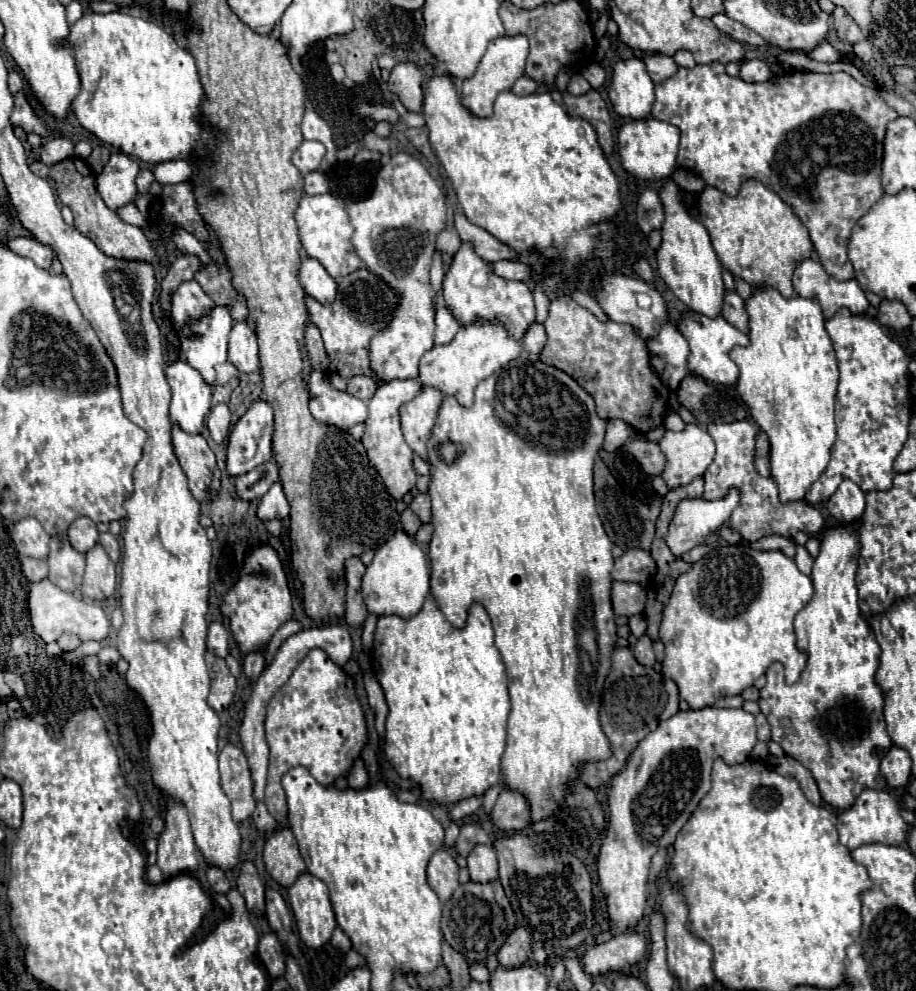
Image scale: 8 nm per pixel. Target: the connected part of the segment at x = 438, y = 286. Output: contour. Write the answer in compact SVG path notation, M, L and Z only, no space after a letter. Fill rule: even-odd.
M436 250L434 252L434 260L432 260L432 272L430 272L430 282L432 282L432 288L436 292L436 304L440 302L440 292L442 292L442 278L444 278L444 270L442 270L442 250Z

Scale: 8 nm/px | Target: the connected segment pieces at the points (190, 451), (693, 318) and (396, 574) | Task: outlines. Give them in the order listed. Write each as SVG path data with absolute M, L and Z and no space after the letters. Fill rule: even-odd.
M172 424L172 446L188 478L192 496L198 502L208 502L210 496L206 492L212 480L212 472L216 468L216 458L206 440L200 434L188 434L180 426Z
M694 310L682 312L678 322L676 322L676 330L686 338L688 346L690 346L690 356L688 356L688 370L696 376L702 376L708 382L716 382L716 384L734 384L738 378L738 366L730 360L728 352L732 350L732 346L744 346L748 344L748 336L744 332L740 332L736 326L732 326L730 322L726 322L722 316L716 318L706 318Z
M404 530L394 532L392 538L376 550L374 560L366 568L366 574L362 578L362 596L368 606L368 612L376 616L396 614L400 618L412 618L416 612L420 612L428 592L430 572L424 552Z

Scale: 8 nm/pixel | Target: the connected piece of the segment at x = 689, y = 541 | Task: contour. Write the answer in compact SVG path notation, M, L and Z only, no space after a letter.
M730 490L726 498L716 502L706 502L702 498L682 500L666 534L666 544L672 554L682 556L704 542L714 530L724 526L732 510L738 506L738 500L736 490Z

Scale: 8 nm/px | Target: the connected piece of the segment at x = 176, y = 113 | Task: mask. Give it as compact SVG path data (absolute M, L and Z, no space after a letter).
M88 12L70 26L70 34L64 42L74 48L76 66L80 72L80 92L72 100L72 112L76 114L78 122L102 142L154 164L178 158L188 160L192 154L206 156L214 148L214 132L198 122L204 90L198 80L194 58L160 26L134 18L126 12Z

